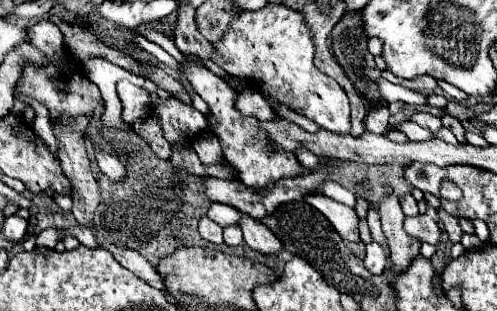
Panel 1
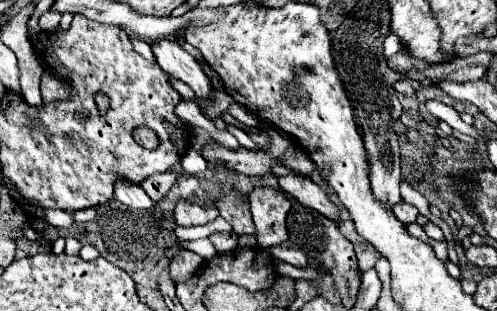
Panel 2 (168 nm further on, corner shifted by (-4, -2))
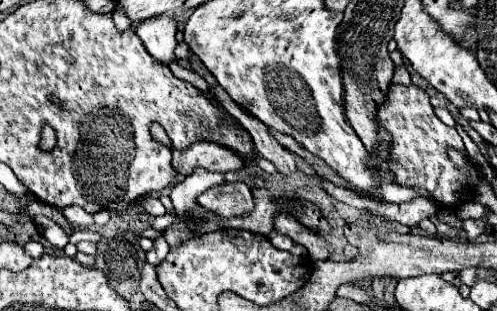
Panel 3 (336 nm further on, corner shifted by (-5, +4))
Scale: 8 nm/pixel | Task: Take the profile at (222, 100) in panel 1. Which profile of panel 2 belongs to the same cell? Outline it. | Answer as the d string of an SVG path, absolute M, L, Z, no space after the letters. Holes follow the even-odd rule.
M157 39L151 43L157 65L175 79L187 83L197 97L207 97L211 93L211 81L205 77L201 65L181 49L179 43L169 39Z

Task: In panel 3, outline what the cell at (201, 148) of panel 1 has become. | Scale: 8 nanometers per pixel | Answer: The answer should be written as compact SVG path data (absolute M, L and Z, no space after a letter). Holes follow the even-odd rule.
M196 141L186 151L176 151L172 163L180 175L192 173L194 167L206 167L208 171L226 173L240 171L246 165L244 157L236 157L232 149L224 149L224 145L214 145L212 141Z

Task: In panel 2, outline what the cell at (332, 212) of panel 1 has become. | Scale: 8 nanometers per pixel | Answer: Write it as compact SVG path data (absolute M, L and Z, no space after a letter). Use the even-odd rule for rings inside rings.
M285 175L285 177L279 177L279 187L295 197L299 203L303 203L305 207L311 207L315 211L319 211L321 215L329 217L335 221L335 217L339 215L339 209L329 201L329 197L325 195L325 191L315 185L309 177L301 177L301 175Z

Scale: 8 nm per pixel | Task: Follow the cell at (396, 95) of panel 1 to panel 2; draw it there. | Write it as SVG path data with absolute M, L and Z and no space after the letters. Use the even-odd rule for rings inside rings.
M427 101L427 109L429 109L429 113L435 115L437 119L447 121L455 131L461 131L461 133L465 133L465 135L469 135L469 137L477 137L477 139L481 137L481 133L479 133L473 125L467 125L453 107L443 105L443 103L439 103L439 101Z

